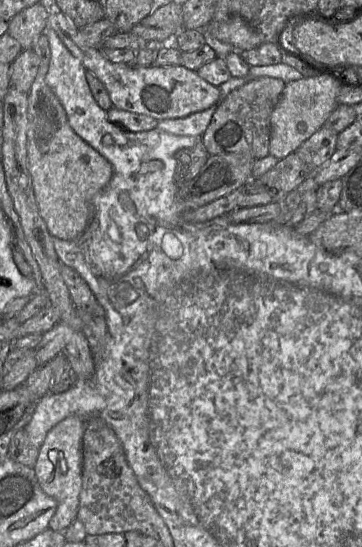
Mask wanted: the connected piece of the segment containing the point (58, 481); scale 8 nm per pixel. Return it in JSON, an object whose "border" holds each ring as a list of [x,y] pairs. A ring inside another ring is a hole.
{"border":[[[72,415],[51,428],[39,447],[37,461],[33,466],[42,490],[57,501],[56,512],[48,526],[48,529],[54,531],[64,531],[77,517],[82,488],[82,440],[86,424],[85,419]]]}

